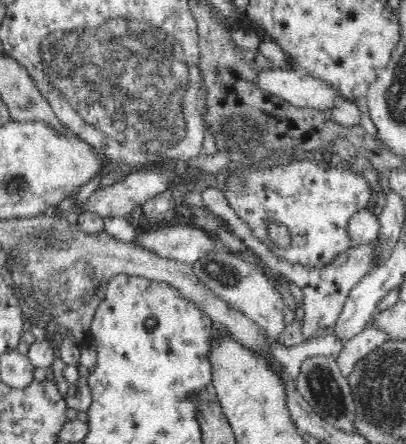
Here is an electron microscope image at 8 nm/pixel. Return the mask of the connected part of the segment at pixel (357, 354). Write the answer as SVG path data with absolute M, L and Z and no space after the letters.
M367 327L353 338L345 340L343 348L335 355L341 373L348 379L358 360L378 349L383 342L389 341L389 333L377 327Z

